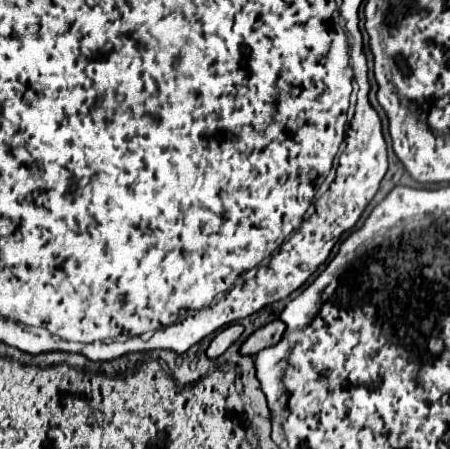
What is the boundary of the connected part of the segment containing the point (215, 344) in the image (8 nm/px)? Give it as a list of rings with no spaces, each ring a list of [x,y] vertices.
[[[232,324],[232,326],[220,330],[220,332],[212,338],[212,342],[210,342],[208,350],[206,350],[208,358],[218,358],[220,354],[224,354],[224,352],[240,338],[242,332],[244,332],[244,326],[242,326],[242,324]]]

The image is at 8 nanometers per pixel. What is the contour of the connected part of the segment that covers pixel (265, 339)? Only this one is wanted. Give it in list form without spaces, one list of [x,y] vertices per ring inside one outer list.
[[[274,320],[266,326],[262,326],[260,330],[256,330],[240,348],[240,354],[248,354],[248,356],[256,356],[260,350],[264,348],[270,348],[274,344],[280,342],[282,334],[284,334],[286,326],[282,320]]]

